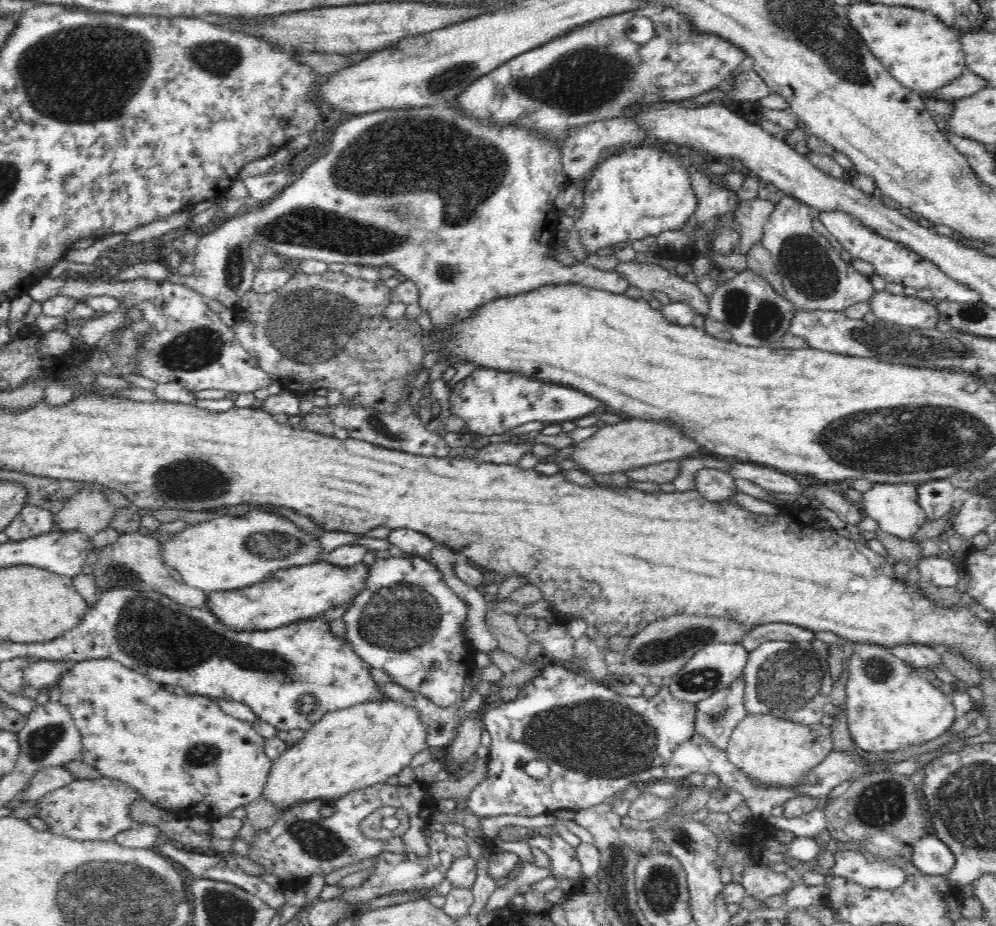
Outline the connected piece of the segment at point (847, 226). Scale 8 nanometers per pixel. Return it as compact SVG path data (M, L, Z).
M833 210L819 211L816 213L822 224L828 229L830 234L836 237L836 240L842 244L850 254L852 259L865 260L872 263L875 274L879 274L886 282L896 282L905 286L912 286L917 290L928 288L933 294L933 298L939 301L948 301L952 303L977 303L980 301L980 295L972 290L968 285L950 278L945 272L942 272L933 262L920 257L908 247L899 246L895 240L886 238L876 231L864 226L850 213Z

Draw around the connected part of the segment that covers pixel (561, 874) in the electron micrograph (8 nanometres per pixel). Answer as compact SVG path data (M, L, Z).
M529 834L525 841L529 846L540 848L551 860L550 872L554 878L560 880L573 880L577 886L584 881L581 864L577 857L576 848L572 848L558 834L552 836L533 836Z

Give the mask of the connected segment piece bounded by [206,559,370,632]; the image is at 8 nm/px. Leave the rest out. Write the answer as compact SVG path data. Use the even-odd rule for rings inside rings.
M370 559L349 567L333 565L326 560L300 564L276 571L270 578L249 587L210 592L206 607L236 632L280 628L285 624L314 618L323 615L326 610L348 604L366 588L369 565Z

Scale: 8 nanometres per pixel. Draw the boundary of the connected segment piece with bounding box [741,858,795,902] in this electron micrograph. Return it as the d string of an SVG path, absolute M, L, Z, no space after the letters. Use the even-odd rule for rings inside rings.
M757 858L756 863L748 865L745 876L741 880L741 884L746 890L746 897L753 897L756 901L762 902L772 896L790 892L794 888L794 883L784 873L774 872L769 865L763 865Z

